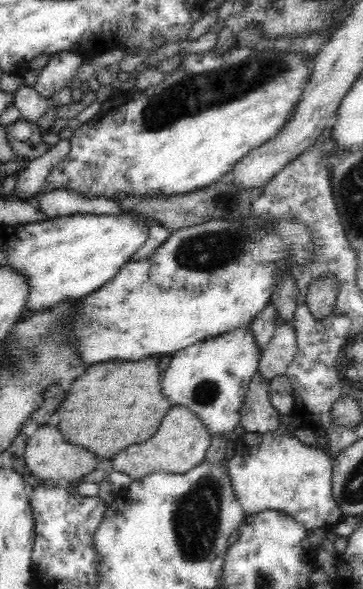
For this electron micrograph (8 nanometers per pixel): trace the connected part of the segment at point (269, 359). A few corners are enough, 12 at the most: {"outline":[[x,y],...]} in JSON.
{"outline":[[280,320],[262,349],[258,375],[285,375],[297,351],[292,321]]}

